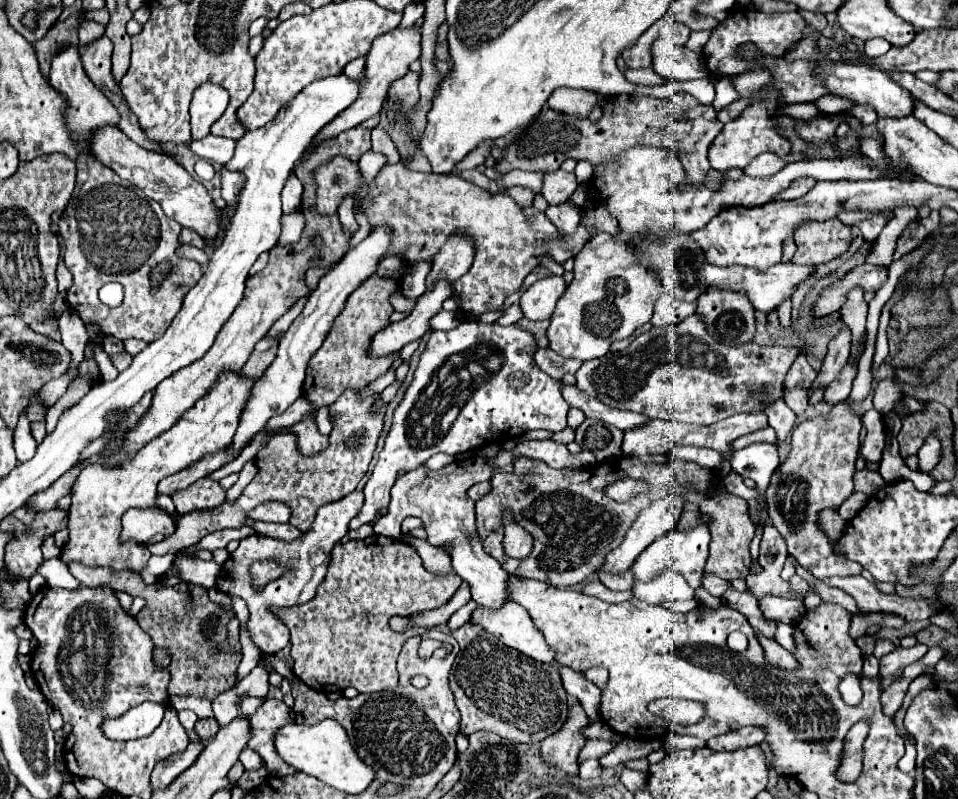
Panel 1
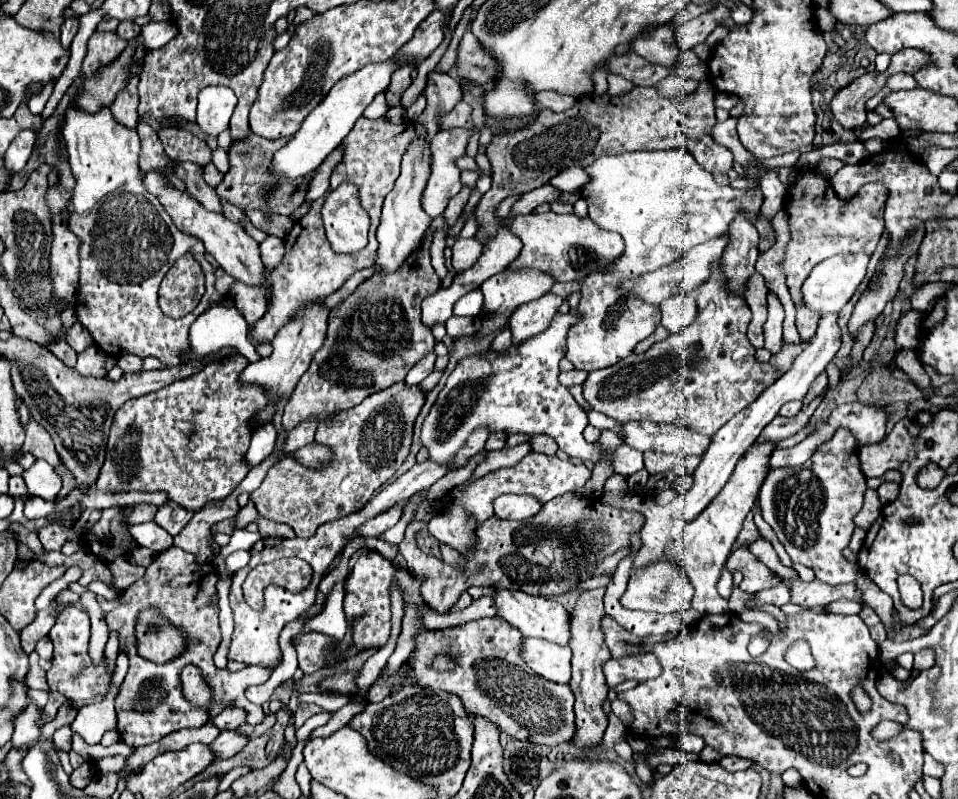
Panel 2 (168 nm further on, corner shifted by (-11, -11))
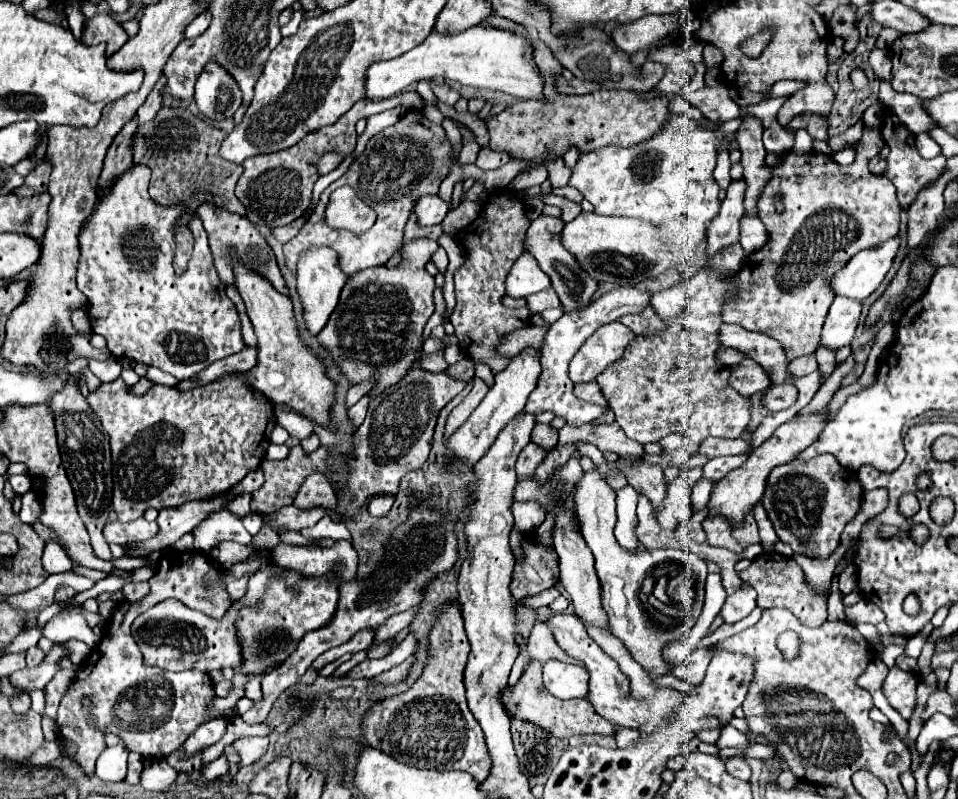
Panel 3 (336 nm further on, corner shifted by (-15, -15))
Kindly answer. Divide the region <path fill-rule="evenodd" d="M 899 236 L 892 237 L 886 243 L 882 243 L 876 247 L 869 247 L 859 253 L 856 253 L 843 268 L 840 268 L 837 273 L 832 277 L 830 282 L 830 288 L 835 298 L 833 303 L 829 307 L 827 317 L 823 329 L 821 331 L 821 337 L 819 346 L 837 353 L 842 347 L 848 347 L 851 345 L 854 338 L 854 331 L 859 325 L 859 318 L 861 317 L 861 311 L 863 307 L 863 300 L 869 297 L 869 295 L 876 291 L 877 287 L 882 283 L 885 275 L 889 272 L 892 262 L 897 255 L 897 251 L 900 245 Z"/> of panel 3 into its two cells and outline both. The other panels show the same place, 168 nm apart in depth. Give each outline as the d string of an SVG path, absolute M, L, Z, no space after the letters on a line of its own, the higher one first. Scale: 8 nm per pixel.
M896 236L856 253L832 277L830 288L833 295L857 300L869 297L891 269L900 244L900 238Z
M835 296L821 331L819 346L837 353L842 347L851 345L862 307L863 300Z

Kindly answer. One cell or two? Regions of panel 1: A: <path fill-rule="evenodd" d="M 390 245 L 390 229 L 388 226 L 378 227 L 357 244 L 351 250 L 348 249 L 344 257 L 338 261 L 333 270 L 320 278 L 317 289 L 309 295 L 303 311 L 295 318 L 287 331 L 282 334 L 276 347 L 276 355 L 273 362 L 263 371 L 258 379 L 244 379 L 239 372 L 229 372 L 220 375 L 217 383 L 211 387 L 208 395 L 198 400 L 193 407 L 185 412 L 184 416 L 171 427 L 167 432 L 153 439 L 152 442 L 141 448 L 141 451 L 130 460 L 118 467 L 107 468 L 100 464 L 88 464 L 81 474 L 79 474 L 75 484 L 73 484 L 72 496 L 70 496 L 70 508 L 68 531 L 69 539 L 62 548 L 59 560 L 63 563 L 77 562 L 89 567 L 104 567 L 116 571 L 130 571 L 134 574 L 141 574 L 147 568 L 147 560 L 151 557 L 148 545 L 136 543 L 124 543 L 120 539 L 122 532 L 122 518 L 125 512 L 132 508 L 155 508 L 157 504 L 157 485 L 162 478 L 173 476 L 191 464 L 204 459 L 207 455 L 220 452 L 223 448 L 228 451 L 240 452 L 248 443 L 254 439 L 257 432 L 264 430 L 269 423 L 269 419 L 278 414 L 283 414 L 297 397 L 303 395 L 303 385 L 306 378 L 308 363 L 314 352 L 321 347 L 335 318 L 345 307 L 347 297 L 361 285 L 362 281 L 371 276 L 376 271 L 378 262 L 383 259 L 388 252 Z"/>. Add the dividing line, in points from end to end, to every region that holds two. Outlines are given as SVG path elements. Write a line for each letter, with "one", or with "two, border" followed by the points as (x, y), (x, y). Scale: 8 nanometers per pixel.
A: two, border (256, 379), (249, 388), (249, 395), (242, 407), (236, 429), (233, 432), (228, 447)

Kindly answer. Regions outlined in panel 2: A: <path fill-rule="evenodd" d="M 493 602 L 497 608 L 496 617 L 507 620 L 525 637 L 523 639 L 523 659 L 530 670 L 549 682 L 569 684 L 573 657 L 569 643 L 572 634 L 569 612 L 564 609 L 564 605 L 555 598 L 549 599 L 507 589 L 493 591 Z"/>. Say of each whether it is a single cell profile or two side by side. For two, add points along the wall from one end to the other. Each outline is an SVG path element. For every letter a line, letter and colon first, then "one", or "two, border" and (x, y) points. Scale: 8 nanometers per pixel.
A: two, border (525, 638), (545, 638), (557, 644), (568, 646)

